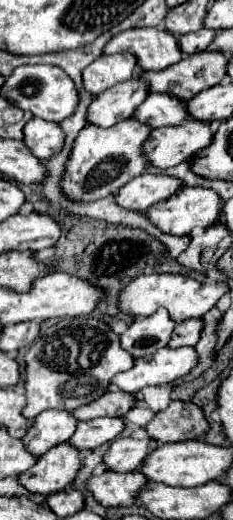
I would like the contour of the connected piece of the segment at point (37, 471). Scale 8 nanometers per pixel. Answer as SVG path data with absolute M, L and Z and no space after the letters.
M62 443L44 453L38 463L20 475L20 483L40 495L52 495L56 491L66 489L76 479L82 469L80 451L72 447L72 443Z

